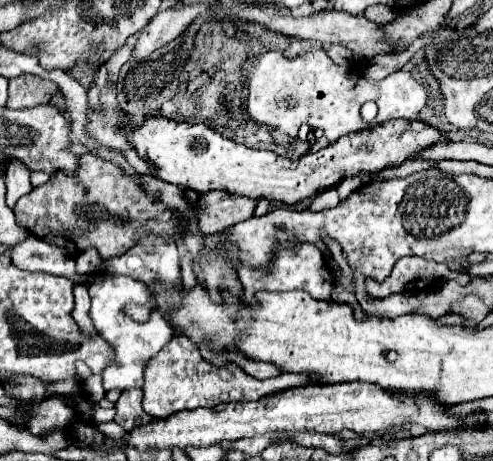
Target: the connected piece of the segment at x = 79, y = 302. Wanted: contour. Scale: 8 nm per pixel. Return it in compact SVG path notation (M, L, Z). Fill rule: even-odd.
M77 284L73 288L74 309L72 317L86 337L92 337L97 332L89 317L90 297L86 285Z

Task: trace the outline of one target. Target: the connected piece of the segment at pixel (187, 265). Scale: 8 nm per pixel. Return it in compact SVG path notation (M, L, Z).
M184 261L184 265L182 265L182 283L184 283L186 289L190 289L198 283L198 279L194 275L194 269L192 269L192 261Z

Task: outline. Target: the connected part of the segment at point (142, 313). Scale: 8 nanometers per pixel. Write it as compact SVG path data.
M152 295L146 305L126 305L124 313L126 313L130 319L134 319L134 321L148 321L148 319L150 319L150 313L152 313L154 309L160 309L160 311L162 311L162 307L156 303L156 299L154 299L154 295Z

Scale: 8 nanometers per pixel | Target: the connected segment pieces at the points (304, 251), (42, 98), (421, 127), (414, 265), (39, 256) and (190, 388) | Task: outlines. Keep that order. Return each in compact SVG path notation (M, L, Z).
M300 245L298 249L294 249L290 253L290 249L282 249L276 259L272 261L268 273L264 271L252 271L248 267L240 267L238 269L240 275L240 283L244 287L244 293L248 299L254 299L256 291L274 291L274 289L304 289L310 295L314 295L316 299L331 299L331 291L335 280L326 261L322 259L322 253L314 247L314 245Z
M20 75L16 79L8 81L8 109L26 109L48 103L54 93L58 91L58 85L46 79L40 79L36 75Z
M150 115L142 123L130 127L130 133L126 133L126 137L130 137L130 145L134 145L134 149L138 153L144 153L144 159L150 163L150 169L154 169L152 175L160 181L166 181L166 183L172 183L178 187L186 187L196 193L208 193L208 191L220 189L220 191L238 193L238 195L244 195L250 199L280 201L284 205L294 205L298 201L314 197L320 191L332 189L346 177L354 177L360 173L378 173L388 167L400 167L404 161L416 159L416 155L420 155L424 149L428 149L436 143L450 141L444 133L440 133L438 129L434 129L422 121L394 119L394 121L386 121L386 125L376 125L374 129L364 129L364 131L340 137L336 143L332 143L328 147L324 147L316 153L308 153L300 161L292 161L292 159L284 159L272 151L256 151L246 145L234 143L234 141L222 137L220 133L216 133L214 129L206 127L204 123L198 123L198 125L178 123L178 121L172 121L166 117L156 117L156 115Z
M402 257L382 283L366 279L366 291L372 299L384 299L394 293L418 293L428 289L434 291L450 279L458 281L460 285L468 285L474 277L462 271L452 271L442 263L426 261L422 257Z
M28 237L20 243L16 243L10 251L12 265L26 271L38 271L38 273L50 273L50 275L62 275L68 277L74 283L82 283L84 275L76 275L74 259L66 255L64 249L48 245L46 241L38 237Z
M174 337L146 367L144 387L142 387L144 411L154 419L162 419L182 409L196 409L196 407L208 407L208 405L220 405L232 401L258 401L276 391L298 387L300 383L304 385L304 375L296 377L290 373L280 373L278 377L258 381L246 375L234 363L228 363L226 367L216 367L202 359L198 347L194 347L192 341L188 341L186 337Z

